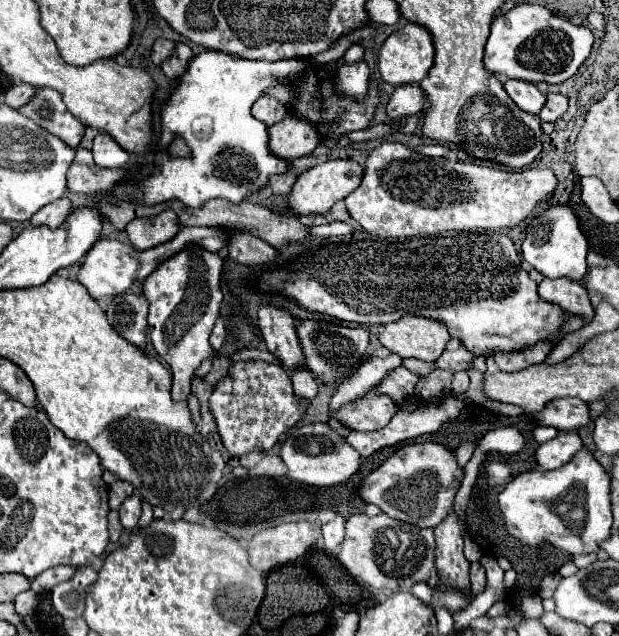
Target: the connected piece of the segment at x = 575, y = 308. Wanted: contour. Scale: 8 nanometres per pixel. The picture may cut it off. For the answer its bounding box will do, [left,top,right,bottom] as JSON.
[537,279,595,323]

